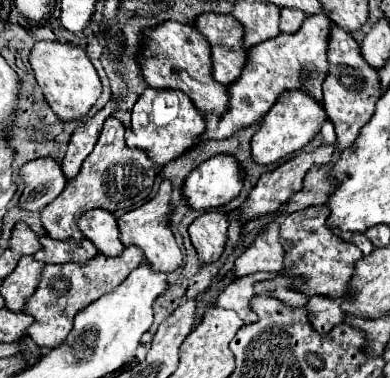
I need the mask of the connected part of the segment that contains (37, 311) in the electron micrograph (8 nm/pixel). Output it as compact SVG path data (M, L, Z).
M128 245L122 251L122 255L114 257L114 259L98 253L94 259L90 259L82 265L80 263L46 265L36 293L24 305L24 311L34 317L34 323L28 329L28 335L40 347L46 347L46 349L58 347L60 343L66 341L66 335L70 333L78 311L82 311L82 307L88 307L90 303L94 303L94 299L100 299L100 295L114 291L114 287L118 287L142 261L144 261L142 249L136 245Z

